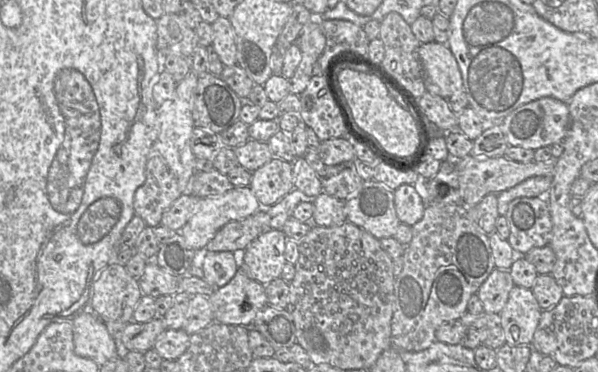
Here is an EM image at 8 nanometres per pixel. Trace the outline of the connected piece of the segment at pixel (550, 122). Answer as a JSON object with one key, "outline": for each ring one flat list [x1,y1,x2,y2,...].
{"outline":[[544,97,515,109,499,125,509,146,537,150,561,143,568,132,570,121,569,108,566,102]]}

